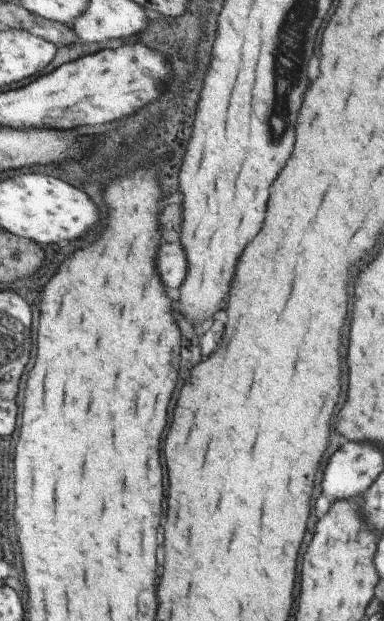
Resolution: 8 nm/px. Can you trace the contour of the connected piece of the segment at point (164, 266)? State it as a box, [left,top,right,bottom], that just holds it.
[156,244,186,288]

